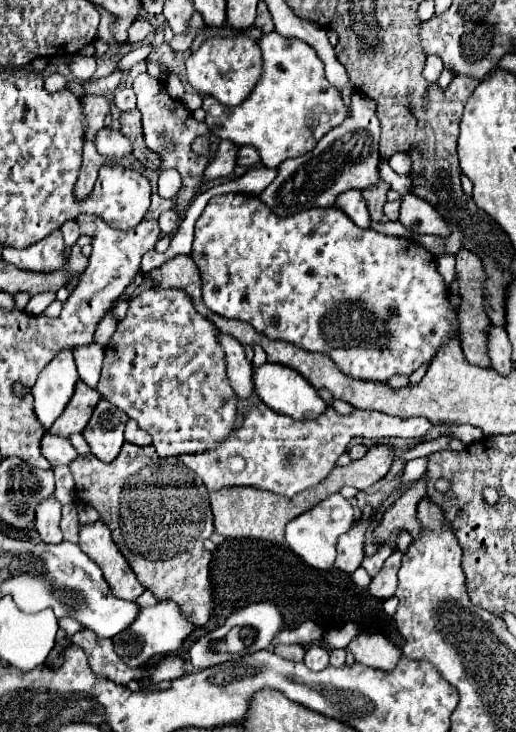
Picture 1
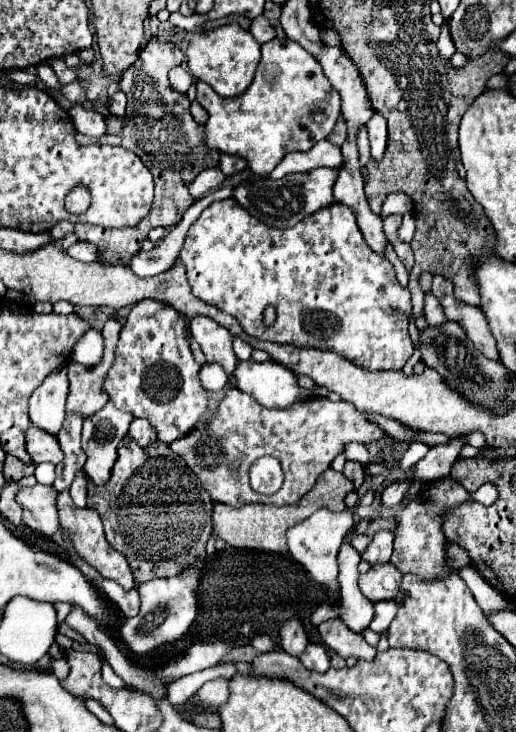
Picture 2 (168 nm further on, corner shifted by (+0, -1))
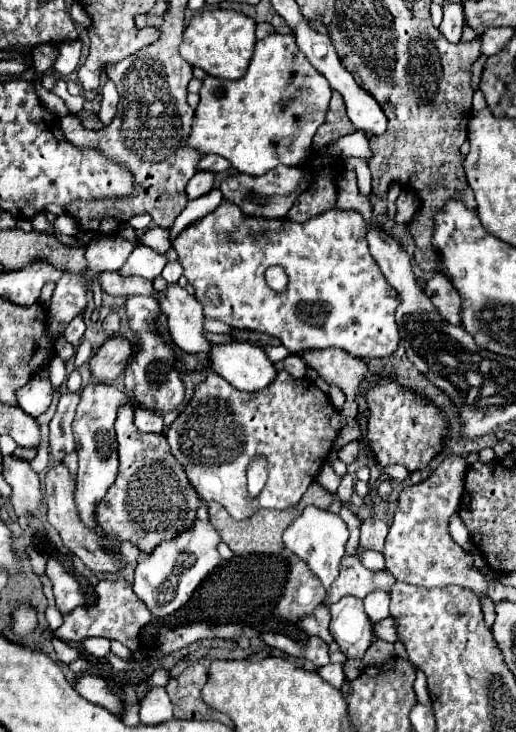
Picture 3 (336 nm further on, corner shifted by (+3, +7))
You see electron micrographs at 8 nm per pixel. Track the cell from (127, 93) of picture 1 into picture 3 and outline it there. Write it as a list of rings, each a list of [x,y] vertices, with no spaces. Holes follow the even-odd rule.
[[[109,80],[103,90],[101,90],[101,110],[99,110],[99,118],[103,120],[103,124],[109,124],[113,120],[113,116],[117,114],[117,102],[119,102],[119,94],[115,84]]]

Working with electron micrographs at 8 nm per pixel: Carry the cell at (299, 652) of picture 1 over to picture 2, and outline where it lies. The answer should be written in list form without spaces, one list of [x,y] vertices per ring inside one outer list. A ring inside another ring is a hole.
[[[294,616],[282,624],[280,644],[282,644],[282,650],[292,656],[300,656],[304,652],[308,644],[308,634],[302,626],[302,616]]]

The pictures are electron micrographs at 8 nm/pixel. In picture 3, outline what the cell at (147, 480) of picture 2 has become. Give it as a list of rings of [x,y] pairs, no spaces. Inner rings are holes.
[[[133,404],[123,406],[119,410],[119,416],[115,420],[115,432],[117,432],[117,440],[119,440],[119,474],[117,474],[117,480],[113,482],[113,486],[109,488],[109,492],[105,494],[105,498],[97,504],[95,518],[97,518],[99,528],[103,530],[103,534],[115,536],[121,542],[129,540],[135,546],[139,546],[139,550],[143,554],[151,554],[163,540],[171,540],[195,524],[201,496],[187,480],[183,464],[179,460],[175,460],[175,456],[171,454],[171,448],[169,448],[165,436],[163,434],[143,434],[135,428]]]

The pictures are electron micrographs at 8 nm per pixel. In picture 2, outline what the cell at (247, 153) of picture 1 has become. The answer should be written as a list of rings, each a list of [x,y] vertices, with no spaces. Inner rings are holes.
[[[222,154],[220,156],[220,170],[226,176],[232,176],[236,172],[242,172],[246,168],[246,160],[238,158],[238,156],[230,156],[230,154]]]

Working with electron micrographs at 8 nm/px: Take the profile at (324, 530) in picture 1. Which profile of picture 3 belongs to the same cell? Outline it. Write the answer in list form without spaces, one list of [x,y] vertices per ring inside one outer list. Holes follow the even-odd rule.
[[[315,506],[305,508],[303,514],[299,518],[295,518],[283,534],[283,542],[285,542],[287,550],[293,552],[299,560],[303,560],[309,566],[309,570],[321,580],[321,584],[327,592],[329,592],[331,584],[335,582],[335,578],[339,576],[339,566],[341,566],[341,558],[345,554],[347,538],[349,538],[349,530],[347,530],[347,524],[341,520],[341,516],[333,514],[329,510],[315,508]]]

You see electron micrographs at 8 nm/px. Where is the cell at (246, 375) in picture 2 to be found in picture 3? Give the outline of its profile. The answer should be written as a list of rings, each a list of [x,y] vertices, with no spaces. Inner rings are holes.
[[[231,342],[211,348],[209,362],[219,376],[245,392],[263,390],[277,378],[277,368],[263,348],[247,342]]]

